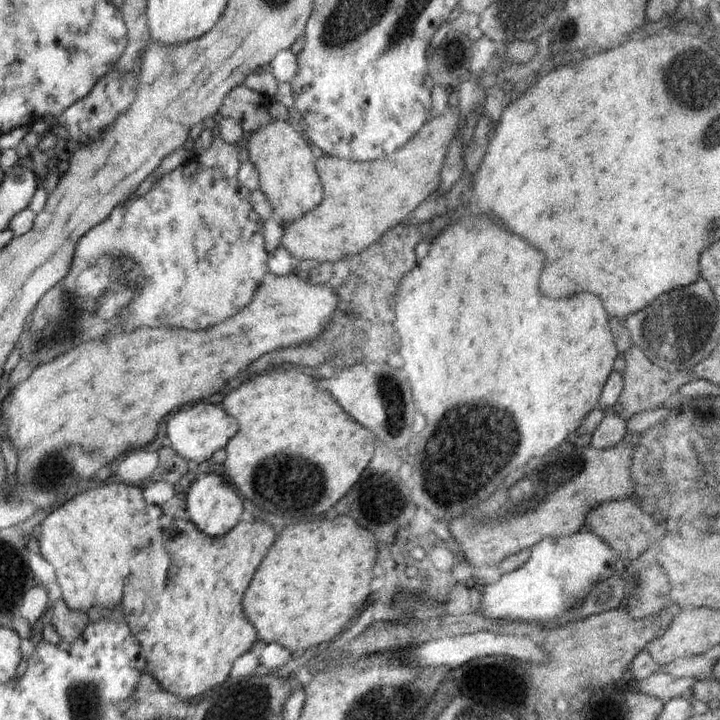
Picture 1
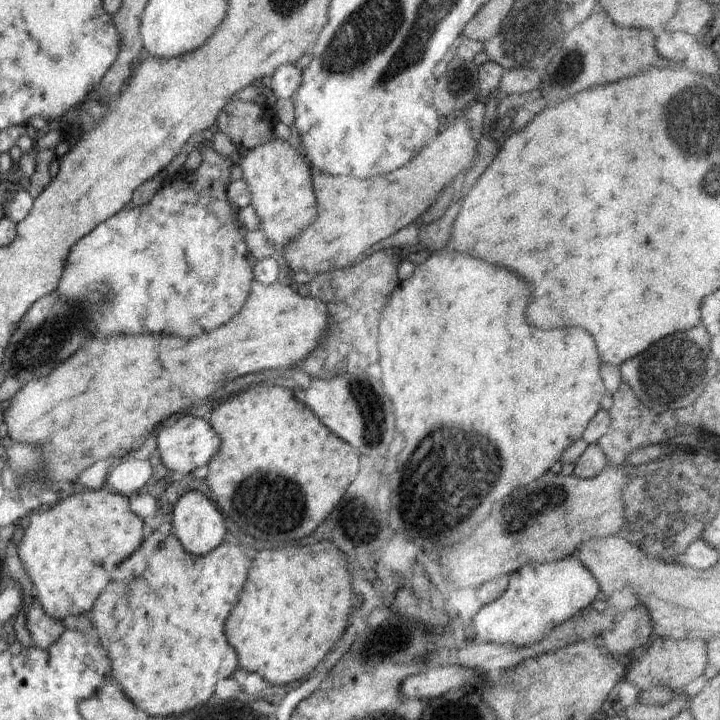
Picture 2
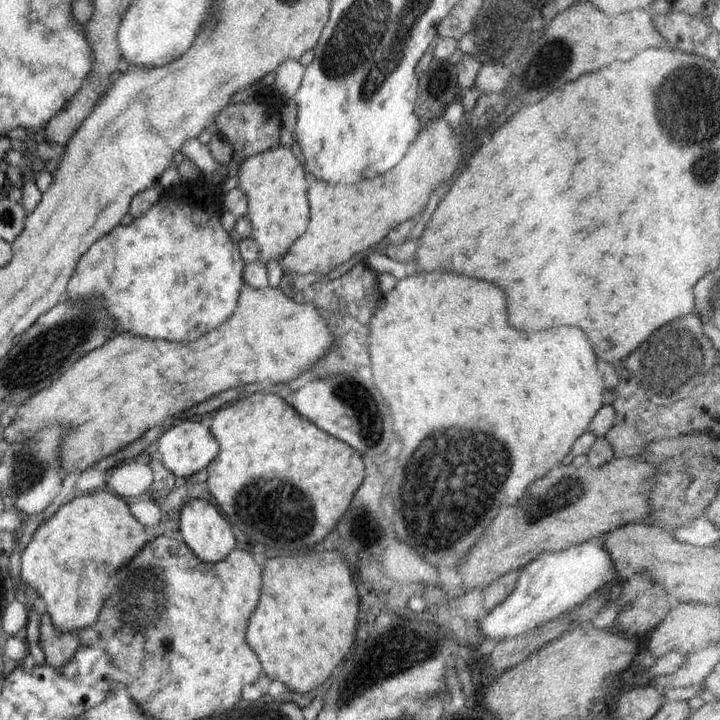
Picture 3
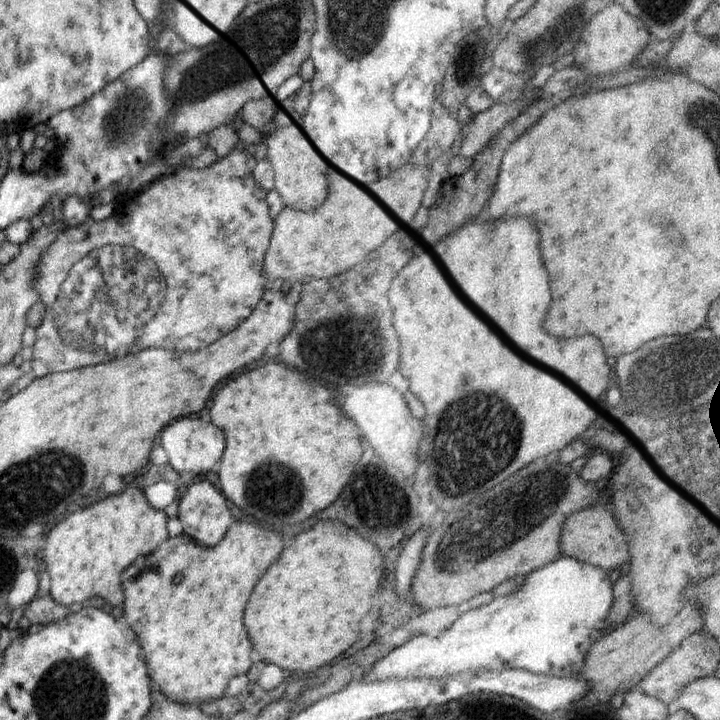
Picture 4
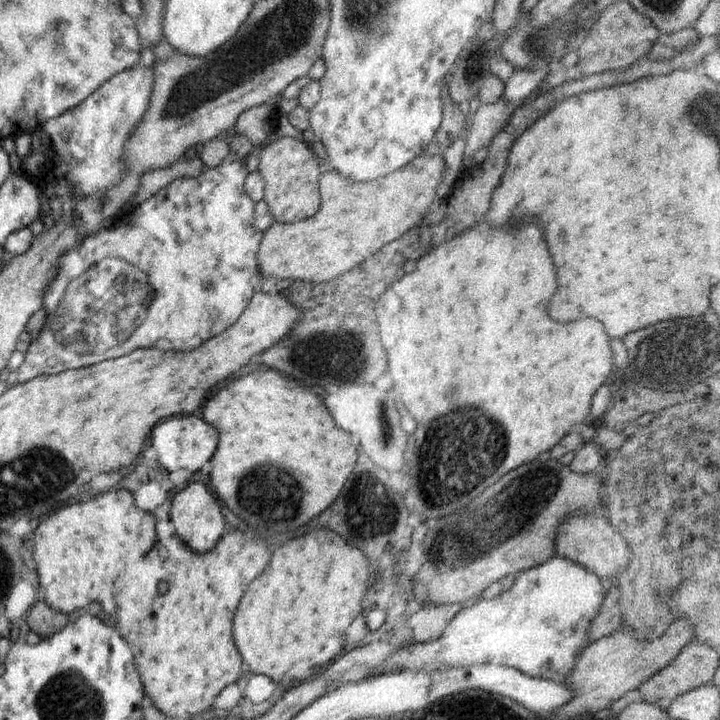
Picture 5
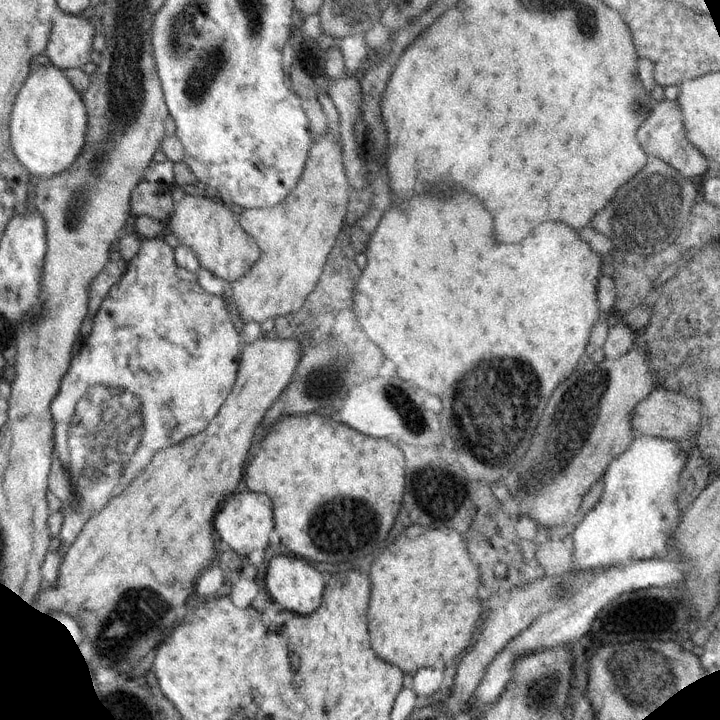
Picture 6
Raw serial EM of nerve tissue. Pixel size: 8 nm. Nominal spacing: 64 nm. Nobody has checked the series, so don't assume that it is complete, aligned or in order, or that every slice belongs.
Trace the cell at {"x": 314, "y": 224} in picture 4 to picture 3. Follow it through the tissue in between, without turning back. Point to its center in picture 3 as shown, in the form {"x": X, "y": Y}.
{"x": 341, "y": 221}

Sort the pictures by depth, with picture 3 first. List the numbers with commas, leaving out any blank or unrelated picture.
3, 2, 1, 6, 5, 4

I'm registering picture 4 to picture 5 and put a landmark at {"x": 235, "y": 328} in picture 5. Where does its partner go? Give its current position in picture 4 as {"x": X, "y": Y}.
{"x": 244, "y": 324}

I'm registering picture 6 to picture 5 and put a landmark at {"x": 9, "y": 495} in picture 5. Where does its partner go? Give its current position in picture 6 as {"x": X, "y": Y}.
{"x": 120, "y": 643}

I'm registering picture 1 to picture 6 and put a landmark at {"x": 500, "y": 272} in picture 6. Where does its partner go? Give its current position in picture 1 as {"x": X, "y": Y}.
{"x": 536, "y": 319}

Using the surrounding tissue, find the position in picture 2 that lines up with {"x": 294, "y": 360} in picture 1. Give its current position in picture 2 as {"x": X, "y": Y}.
{"x": 278, "y": 374}

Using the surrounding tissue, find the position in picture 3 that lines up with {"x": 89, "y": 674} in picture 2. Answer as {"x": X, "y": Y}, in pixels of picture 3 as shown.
{"x": 107, "y": 685}

